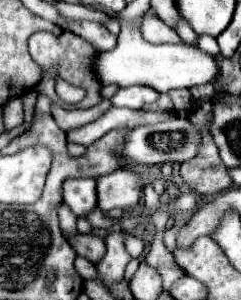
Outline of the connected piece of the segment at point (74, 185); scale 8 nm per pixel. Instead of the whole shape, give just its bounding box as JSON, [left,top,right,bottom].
[63,179,97,217]

